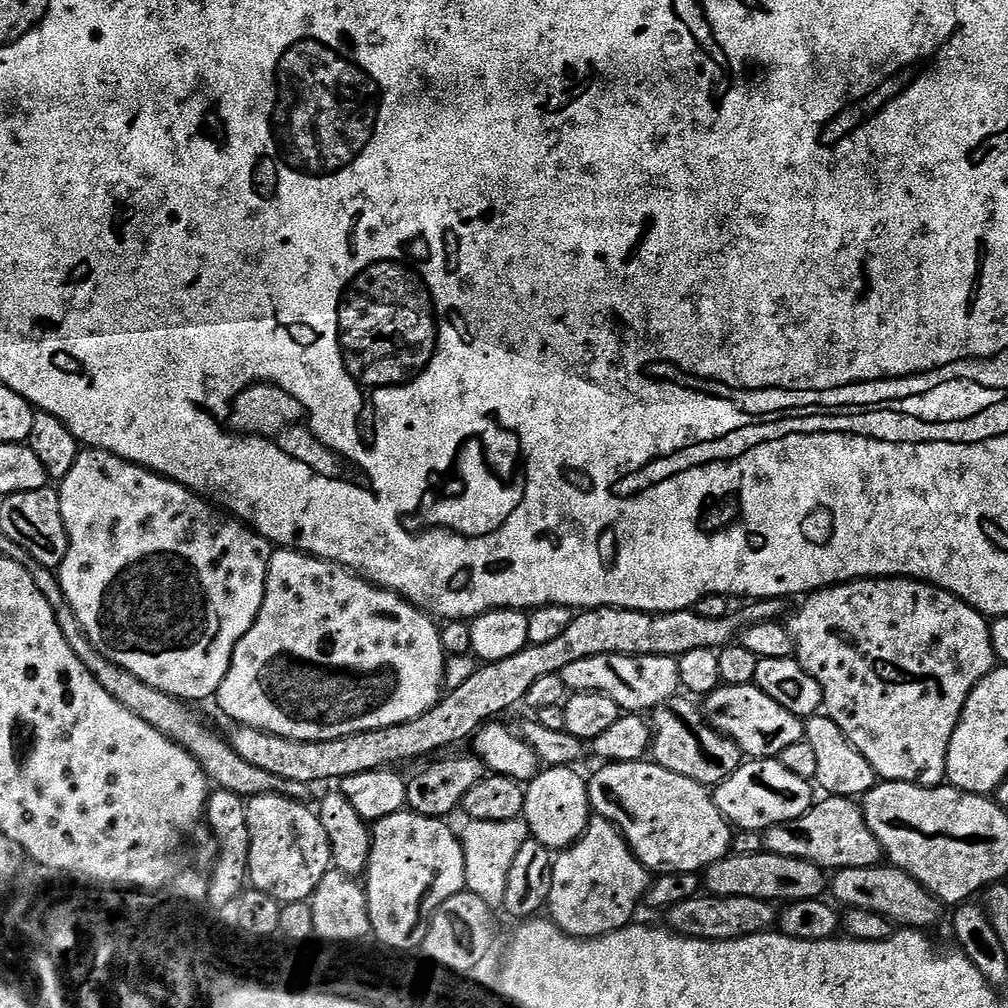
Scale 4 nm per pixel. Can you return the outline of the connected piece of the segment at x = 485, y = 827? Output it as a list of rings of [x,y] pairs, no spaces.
[[[521,818],[510,822],[468,820],[465,825],[460,836],[460,844],[464,847],[465,889],[482,898],[482,902],[493,906],[503,905],[506,882],[510,878],[510,866],[514,866],[514,857],[530,838],[528,823]]]

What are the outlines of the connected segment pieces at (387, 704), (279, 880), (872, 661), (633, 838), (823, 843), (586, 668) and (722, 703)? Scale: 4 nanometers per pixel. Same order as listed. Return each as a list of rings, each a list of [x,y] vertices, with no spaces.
[[[280,548],[273,551],[268,563],[266,590],[258,618],[254,622],[254,626],[250,626],[250,630],[238,642],[238,646],[234,646],[230,670],[226,674],[222,686],[216,691],[214,700],[215,703],[220,703],[221,710],[230,719],[236,720],[232,722],[237,725],[257,728],[263,732],[278,734],[282,738],[291,740],[322,742],[366,730],[378,730],[386,726],[410,722],[414,718],[426,714],[442,699],[442,693],[446,688],[444,683],[445,667],[446,653],[442,646],[440,628],[429,613],[422,611],[421,608],[415,608],[409,600],[405,600],[396,592],[390,592],[386,588],[377,588],[368,579],[353,572],[350,568],[343,568],[340,564],[323,560],[317,556],[308,556],[304,552],[296,552],[293,548]]]
[[[253,796],[247,801],[250,826],[248,879],[251,887],[272,895],[281,905],[307,901],[333,867],[331,842],[319,815],[289,796]]]
[[[882,576],[870,580],[851,580],[848,584],[834,584],[830,588],[820,588],[811,593],[804,602],[797,612],[795,609],[787,617],[786,627],[796,642],[795,659],[806,674],[810,674],[824,688],[823,711],[831,720],[838,722],[842,734],[846,734],[858,754],[862,754],[862,758],[866,758],[866,762],[874,766],[881,781],[906,782],[923,788],[941,787],[948,774],[950,738],[962,718],[962,710],[978,684],[998,667],[996,650],[992,645],[992,630],[984,613],[974,610],[966,602],[938,586],[927,584],[925,580],[910,580],[906,576]]]
[[[645,758],[638,762],[615,762],[605,763],[600,766],[593,776],[587,777],[588,781],[588,801],[592,803],[592,810],[595,815],[601,816],[603,820],[608,820],[624,835],[628,845],[632,848],[632,853],[644,863],[644,867],[652,874],[663,874],[665,872],[694,872],[703,873],[712,864],[717,864],[725,856],[732,852],[732,838],[734,835],[733,825],[728,823],[726,817],[718,810],[713,793],[709,791],[705,785],[694,782],[694,778],[686,778],[682,774],[674,774],[670,770],[666,770],[661,764],[653,762],[651,759]]]
[[[825,795],[823,799],[817,799],[802,818],[767,829],[764,832],[765,849],[786,858],[805,860],[825,870],[877,867],[886,853],[874,830],[870,830],[863,807],[846,796]]]
[[[599,656],[582,658],[558,673],[569,693],[597,692],[614,698],[628,714],[648,714],[681,691],[680,666],[671,656]]]
[[[755,683],[742,686],[724,684],[716,688],[710,695],[703,697],[702,711],[705,720],[716,731],[730,737],[745,757],[754,760],[778,758],[786,746],[794,746],[794,742],[804,739],[805,721],[780,706]]]

